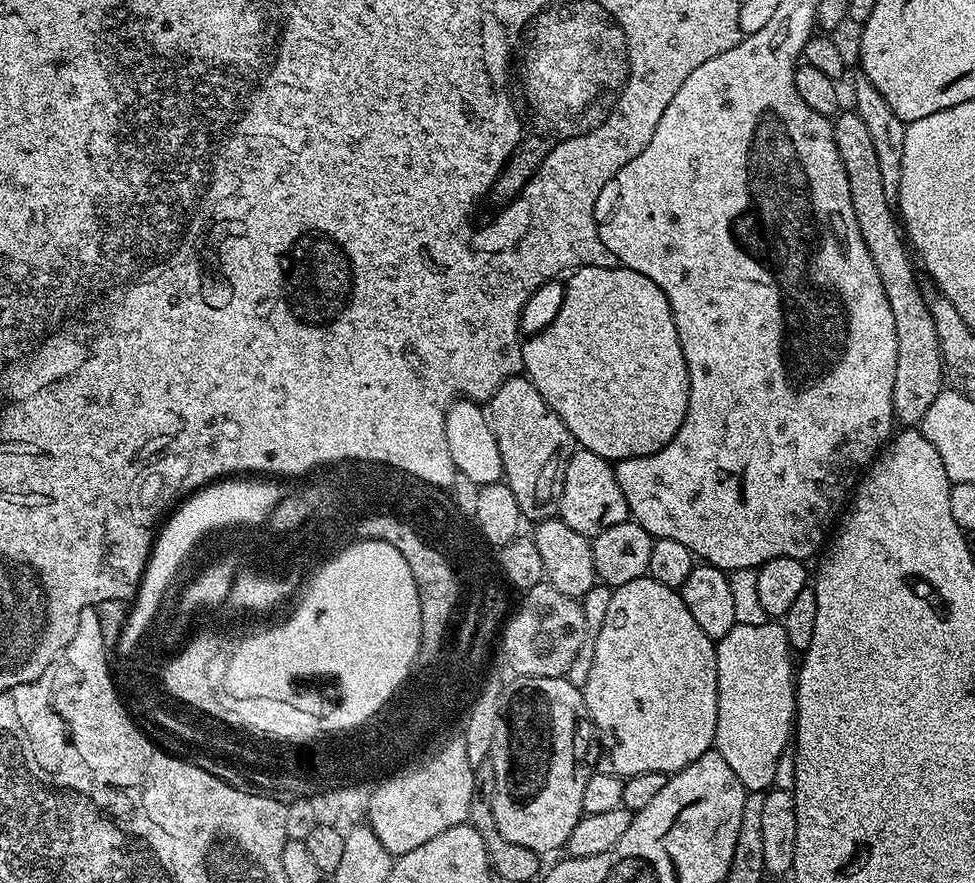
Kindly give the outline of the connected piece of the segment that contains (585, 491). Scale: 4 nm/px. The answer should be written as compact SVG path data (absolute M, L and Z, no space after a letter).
M577 450L563 465L564 484L559 485L560 507L559 519L570 530L578 530L578 534L595 538L599 532L605 532L610 526L618 526L629 519L626 498L618 486L616 469L606 458L593 452Z

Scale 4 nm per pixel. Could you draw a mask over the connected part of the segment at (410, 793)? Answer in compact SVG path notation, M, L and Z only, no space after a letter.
M449 743L442 753L443 756L428 765L424 772L384 784L372 800L372 809L366 813L367 827L374 830L378 842L382 842L394 858L468 819L472 797L476 795L474 765L466 758L463 743Z

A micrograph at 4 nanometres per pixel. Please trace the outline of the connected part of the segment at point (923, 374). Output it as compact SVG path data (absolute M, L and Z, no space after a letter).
M844 110L832 120L832 129L834 142L838 146L838 158L842 158L842 166L846 166L846 182L850 182L850 202L854 202L854 218L858 218L858 230L862 230L862 240L870 250L870 258L874 258L878 278L882 278L882 286L886 290L890 314L894 314L898 366L894 370L892 415L899 423L901 420L901 425L916 426L923 420L926 410L930 410L934 398L938 398L938 394L946 388L938 330L934 330L934 318L930 318L922 284L916 281L917 269L909 245L902 235L897 209L893 201L886 198L878 157L866 130L866 122L862 122L862 118L858 118L854 110Z

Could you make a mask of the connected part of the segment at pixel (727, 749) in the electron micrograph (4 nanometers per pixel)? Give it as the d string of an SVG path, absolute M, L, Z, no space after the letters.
M783 623L760 626L736 624L721 640L715 641L718 662L718 722L715 751L726 758L730 770L748 792L764 792L776 782L778 762L789 751L796 723L796 678L793 653L788 646Z

